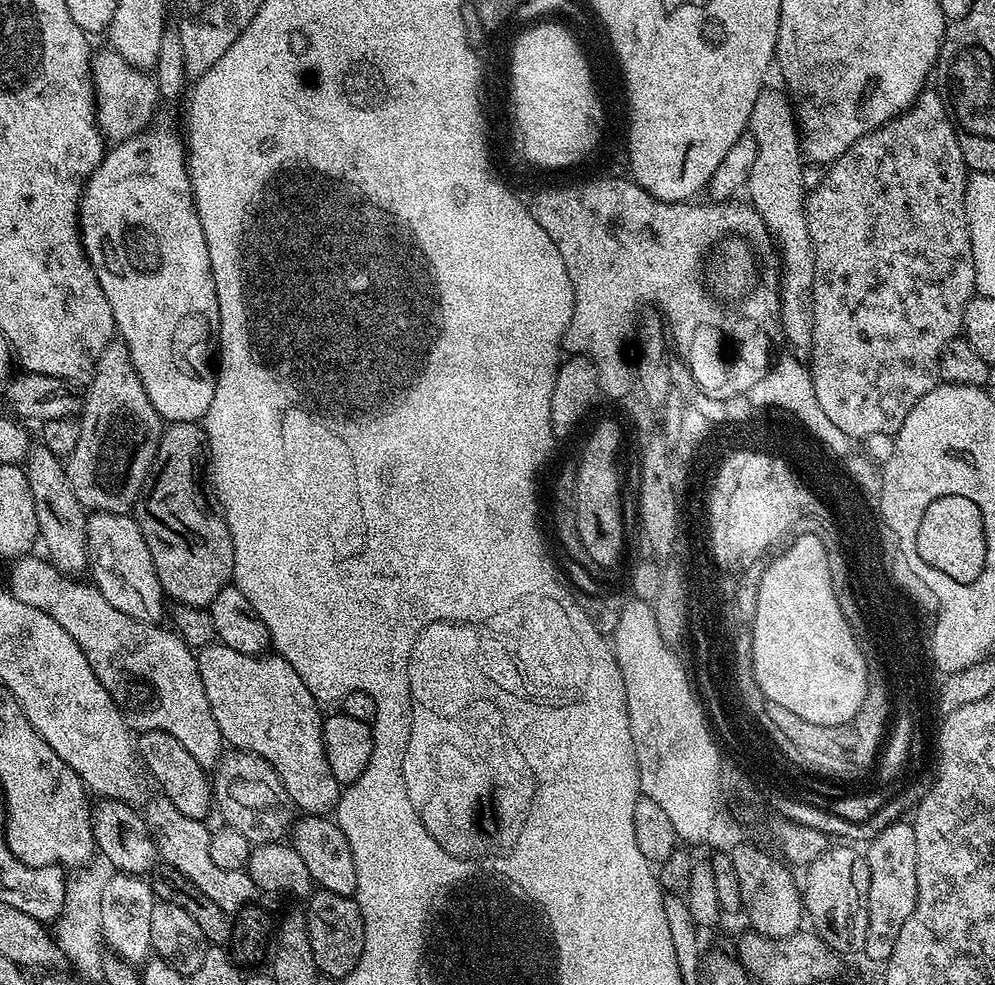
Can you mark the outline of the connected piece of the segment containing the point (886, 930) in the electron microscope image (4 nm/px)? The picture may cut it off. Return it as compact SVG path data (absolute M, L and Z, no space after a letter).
M907 819L886 826L882 834L867 841L866 859L870 870L870 894L868 895L868 921L862 956L868 960L887 962L894 954L894 942L898 942L898 933L906 926L906 918L914 914L918 902L918 842L914 830Z

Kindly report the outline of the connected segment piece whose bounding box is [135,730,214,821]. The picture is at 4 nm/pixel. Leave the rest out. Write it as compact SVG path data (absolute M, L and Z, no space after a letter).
M162 730L140 732L135 741L140 762L147 775L160 783L160 788L164 791L161 792L163 799L171 802L174 810L186 814L186 818L207 821L208 811L213 811L214 808L212 781L209 773L198 766L198 762L194 762L194 754L190 754L190 750L186 750L186 746L182 746L182 742L174 738L174 734L166 734Z

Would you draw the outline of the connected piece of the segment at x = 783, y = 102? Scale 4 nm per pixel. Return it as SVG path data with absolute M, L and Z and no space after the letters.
M763 89L751 110L748 119L748 132L753 136L758 147L757 157L750 168L745 193L747 199L756 213L762 218L765 226L776 242L778 255L781 261L780 272L780 326L785 341L793 347L793 353L801 358L807 357L812 349L812 310L811 296L808 295L808 284L812 274L812 258L810 250L813 248L812 239L809 238L808 221L804 217L803 206L806 202L804 188L804 159L802 155L802 142L799 138L799 129L796 127L795 113L789 97L783 91Z

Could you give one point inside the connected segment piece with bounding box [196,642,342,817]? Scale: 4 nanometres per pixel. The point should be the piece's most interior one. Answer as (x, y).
(261, 706)

